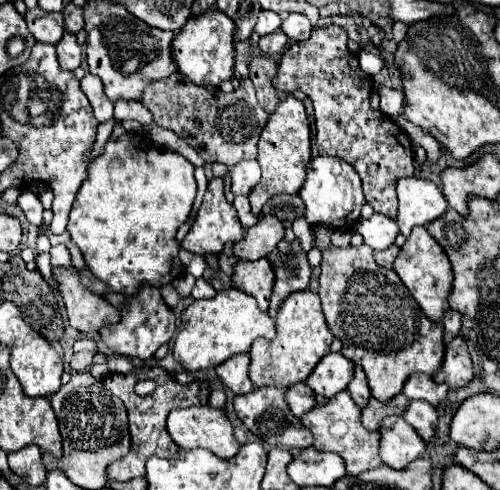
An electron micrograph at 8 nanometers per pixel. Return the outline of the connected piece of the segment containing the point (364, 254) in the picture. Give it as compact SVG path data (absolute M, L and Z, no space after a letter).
M348 246L348 248L334 248L328 250L328 254L322 254L320 264L320 300L324 308L324 316L328 322L328 328L334 336L342 340L342 354L352 360L354 364L360 364L366 372L372 396L380 402L390 402L396 394L402 392L404 382L410 374L428 374L440 370L444 360L444 326L438 322L432 322L426 318L426 314L420 310L418 302L412 298L408 288L402 284L398 274L394 270L384 270L376 264L370 246Z

